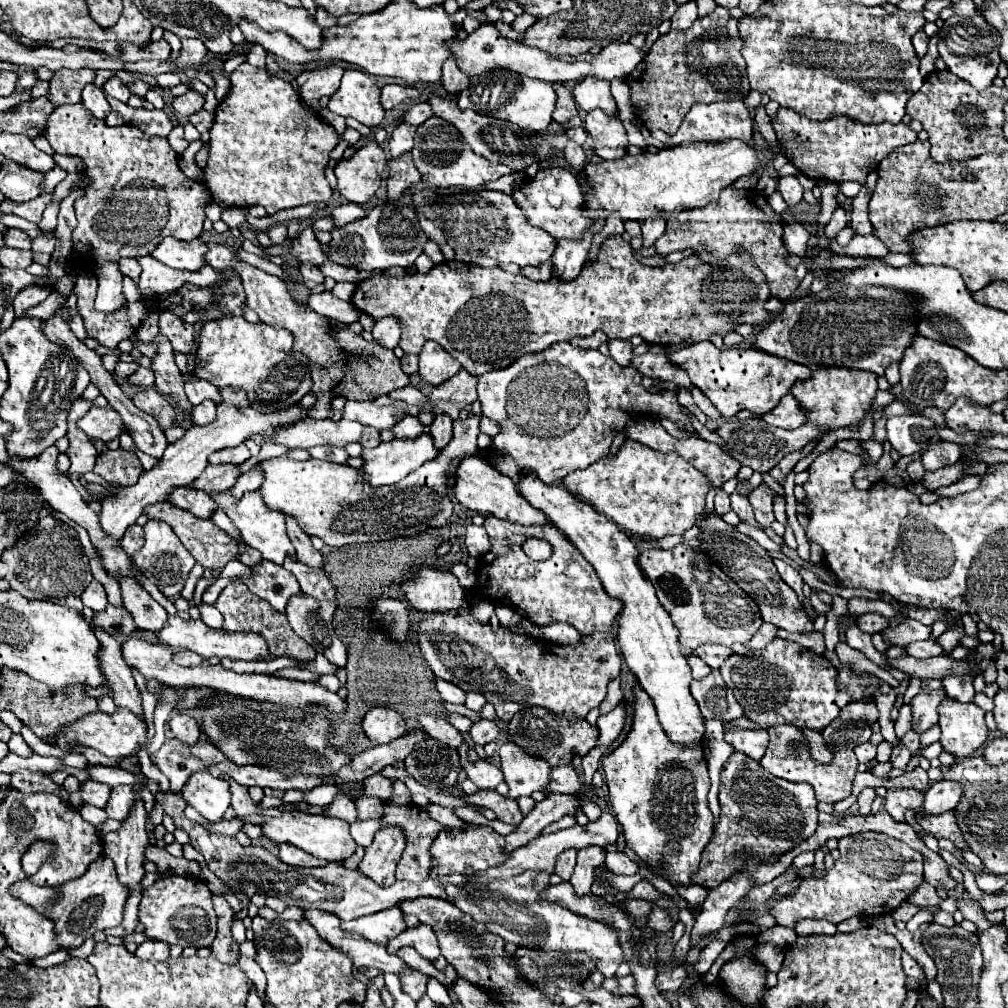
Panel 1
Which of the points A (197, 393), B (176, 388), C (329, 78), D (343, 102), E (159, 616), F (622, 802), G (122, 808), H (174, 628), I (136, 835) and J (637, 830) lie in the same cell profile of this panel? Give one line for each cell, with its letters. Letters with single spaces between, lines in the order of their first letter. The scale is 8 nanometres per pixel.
A
B
C
D
E
F J
G
H
I

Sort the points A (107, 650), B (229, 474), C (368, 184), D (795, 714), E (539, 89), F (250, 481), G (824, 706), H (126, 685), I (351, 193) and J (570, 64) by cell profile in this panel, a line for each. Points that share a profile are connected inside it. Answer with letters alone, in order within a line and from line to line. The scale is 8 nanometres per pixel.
A H
B
C I
D G
E
F
J

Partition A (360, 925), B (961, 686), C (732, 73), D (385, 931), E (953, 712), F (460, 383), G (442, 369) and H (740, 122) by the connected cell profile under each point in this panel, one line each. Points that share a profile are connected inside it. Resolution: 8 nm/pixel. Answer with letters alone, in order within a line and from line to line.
A D
B
C
E
F
G
H

